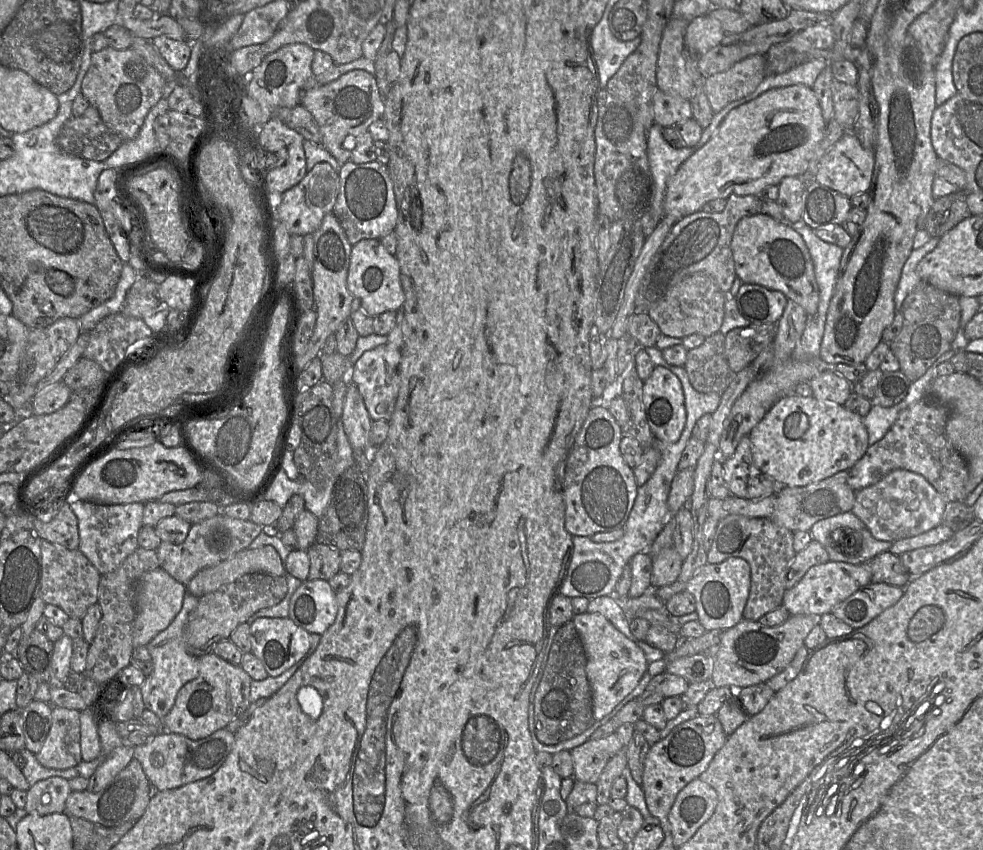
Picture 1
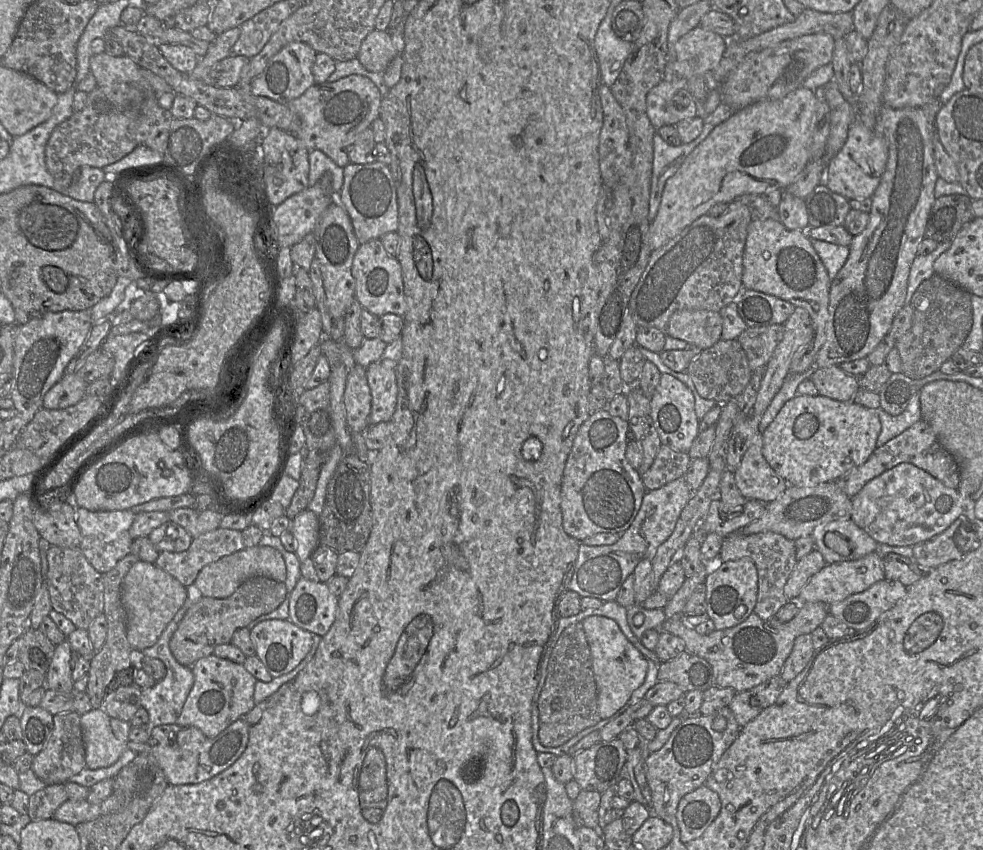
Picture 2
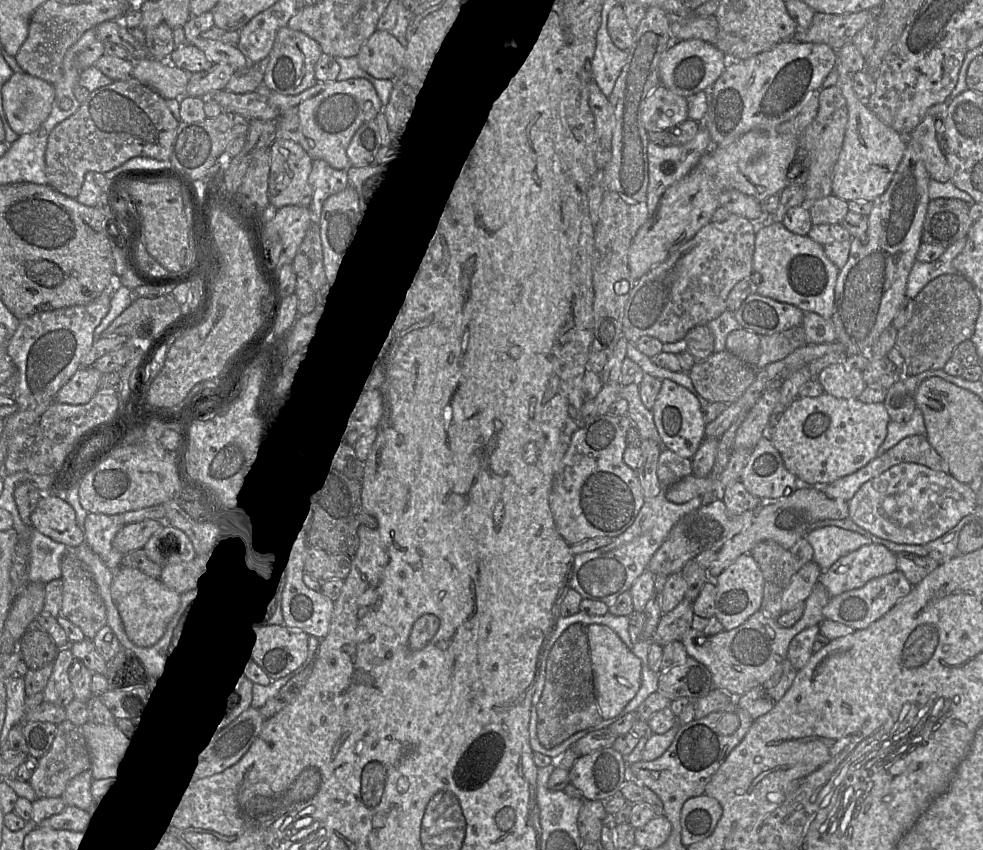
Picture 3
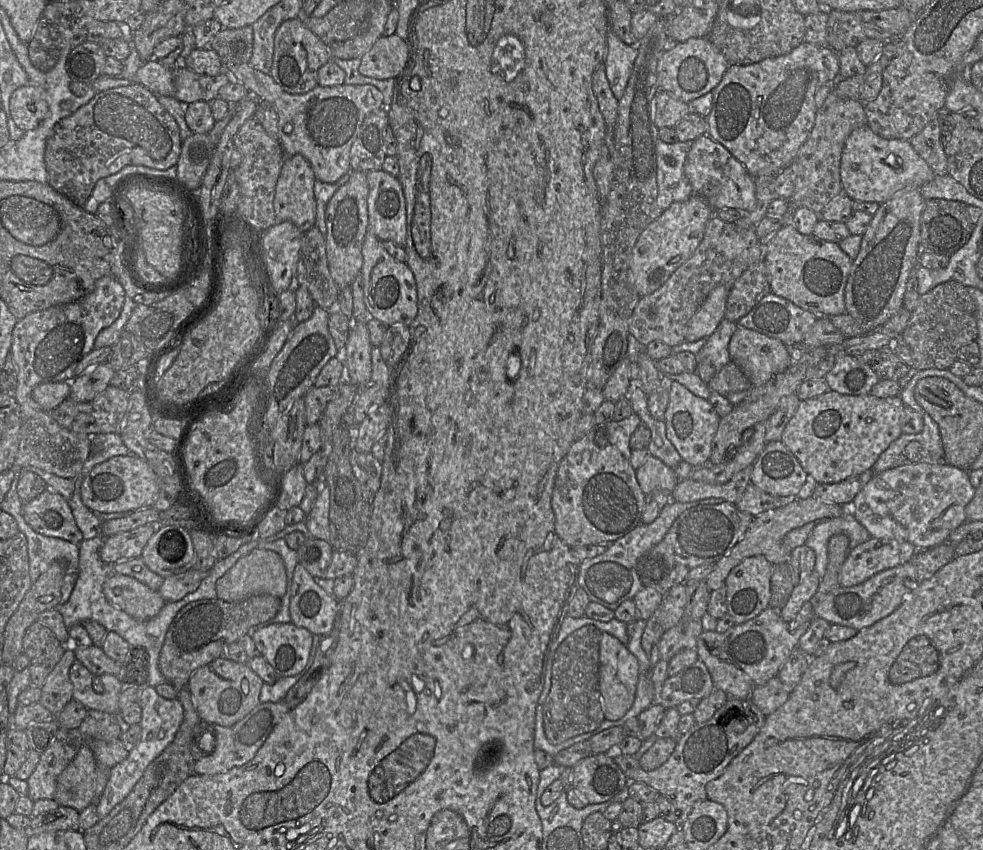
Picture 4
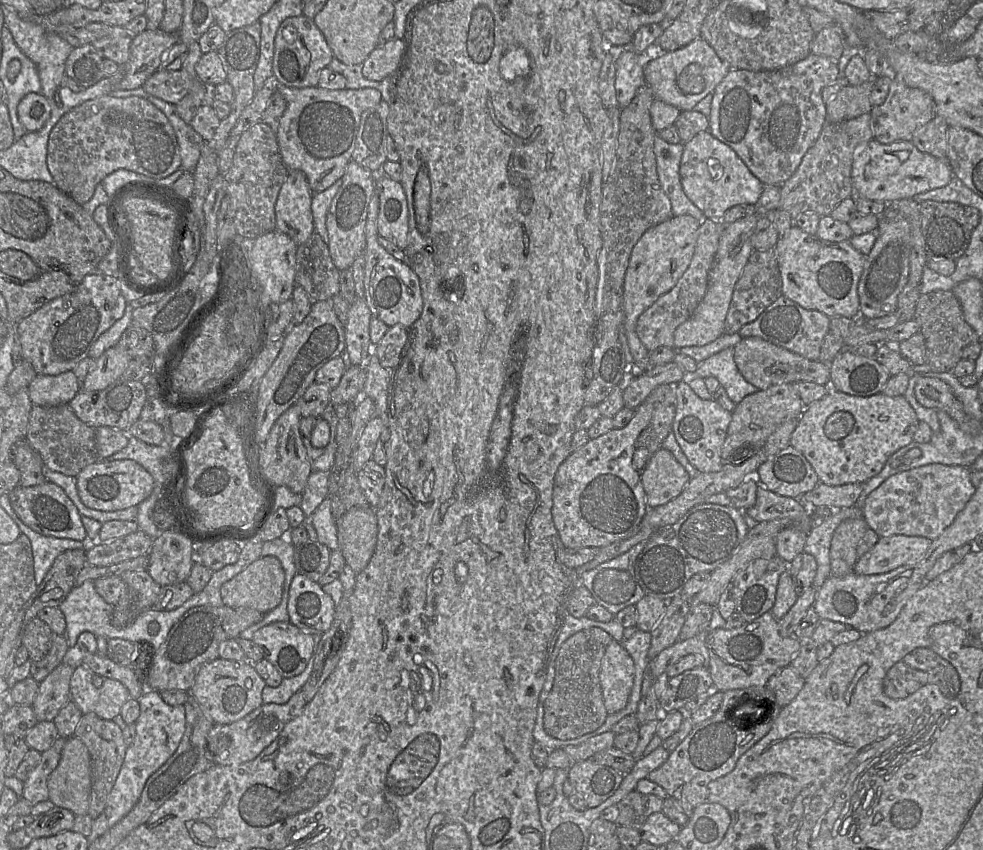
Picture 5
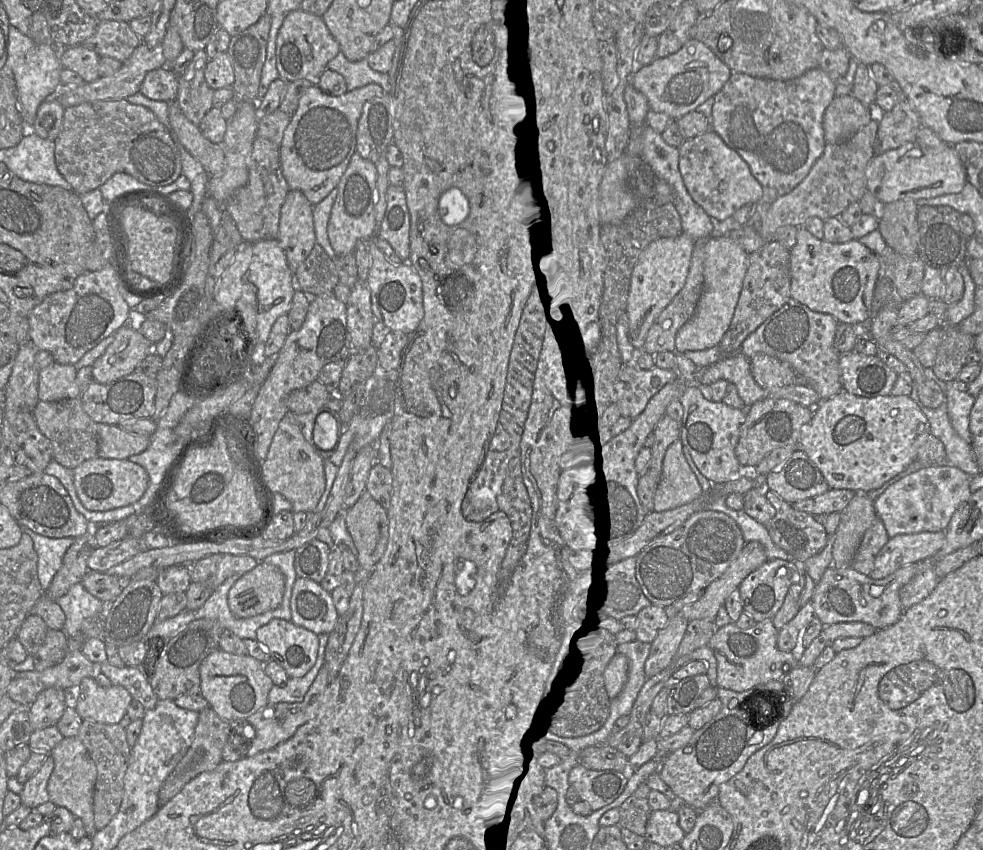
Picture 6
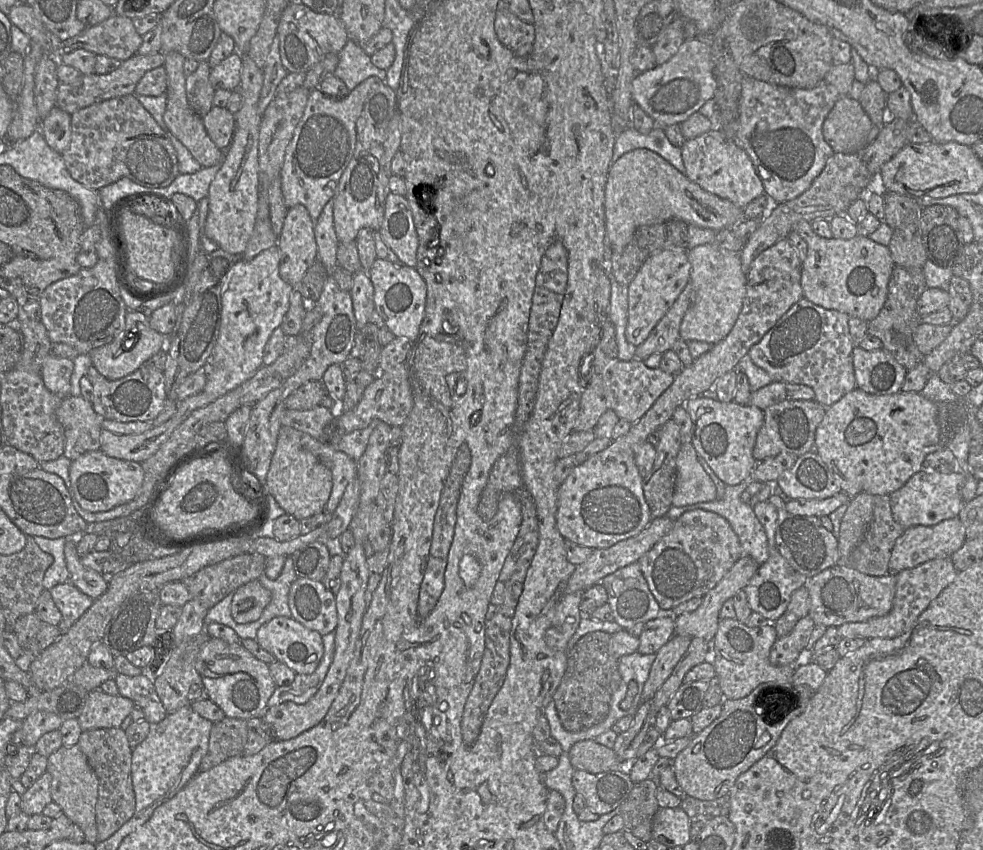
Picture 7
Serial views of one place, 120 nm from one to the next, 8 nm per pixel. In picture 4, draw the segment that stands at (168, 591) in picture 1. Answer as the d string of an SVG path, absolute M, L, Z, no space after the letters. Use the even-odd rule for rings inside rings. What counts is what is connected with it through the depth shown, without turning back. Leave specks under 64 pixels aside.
M111 574L103 584L103 592L110 603L141 622L157 615L166 604L158 591L124 574Z

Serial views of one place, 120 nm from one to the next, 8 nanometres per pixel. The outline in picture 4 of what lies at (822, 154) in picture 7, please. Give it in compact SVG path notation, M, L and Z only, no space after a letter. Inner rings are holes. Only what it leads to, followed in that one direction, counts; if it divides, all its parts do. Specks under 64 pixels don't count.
M802 42L790 53L785 55L766 58L750 65L730 64L720 83L711 92L713 93L713 102L712 109L706 118L707 135L710 136L713 140L722 144L731 153L731 155L744 166L746 171L753 178L759 176L776 176L784 168L790 166L794 162L801 145L808 138L813 128L818 110L814 101L815 93L819 87L824 85L831 85L832 80L839 73L838 53L839 52L833 51L828 46L819 46L807 42Z

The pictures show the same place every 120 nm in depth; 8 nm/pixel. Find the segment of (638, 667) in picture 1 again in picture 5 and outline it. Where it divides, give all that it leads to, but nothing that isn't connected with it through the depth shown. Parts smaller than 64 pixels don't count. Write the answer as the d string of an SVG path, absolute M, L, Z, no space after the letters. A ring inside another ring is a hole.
M614 639L602 658L599 679L608 714L624 709L634 684L634 662Z

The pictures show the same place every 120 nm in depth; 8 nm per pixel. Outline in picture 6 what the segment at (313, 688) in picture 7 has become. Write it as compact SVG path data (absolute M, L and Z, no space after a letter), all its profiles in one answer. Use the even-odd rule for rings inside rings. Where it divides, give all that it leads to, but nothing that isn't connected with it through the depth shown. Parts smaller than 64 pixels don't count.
M319 634L318 655L314 666L300 678L290 678L283 687L273 685L268 693L268 704L301 702L324 664L328 634Z

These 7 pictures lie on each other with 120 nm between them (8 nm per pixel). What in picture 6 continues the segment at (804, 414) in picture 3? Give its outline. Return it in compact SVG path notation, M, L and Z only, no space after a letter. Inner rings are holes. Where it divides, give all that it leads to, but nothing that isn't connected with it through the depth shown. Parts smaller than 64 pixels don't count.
M841 390L813 408L809 423L803 425L798 448L819 468L831 489L869 492L881 488L917 460L919 448L931 434L930 424L920 407L909 396L891 394L865 398Z

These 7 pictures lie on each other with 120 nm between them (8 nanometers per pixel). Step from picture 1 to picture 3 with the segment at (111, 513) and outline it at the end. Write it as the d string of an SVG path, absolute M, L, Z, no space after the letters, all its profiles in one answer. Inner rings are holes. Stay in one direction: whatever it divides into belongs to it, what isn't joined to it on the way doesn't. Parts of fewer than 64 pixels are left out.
M88 513L84 521L85 543L112 570L121 566L123 558L123 554L114 549L112 540L124 525L122 514Z

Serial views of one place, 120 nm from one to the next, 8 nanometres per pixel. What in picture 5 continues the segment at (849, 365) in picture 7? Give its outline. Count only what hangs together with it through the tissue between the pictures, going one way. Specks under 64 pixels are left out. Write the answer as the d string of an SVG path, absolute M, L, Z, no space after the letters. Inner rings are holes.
M780 296L753 322L744 325L738 333L742 338L760 337L808 360L819 361L821 345L829 332L829 324L830 318L825 314L815 310L805 310L797 303Z

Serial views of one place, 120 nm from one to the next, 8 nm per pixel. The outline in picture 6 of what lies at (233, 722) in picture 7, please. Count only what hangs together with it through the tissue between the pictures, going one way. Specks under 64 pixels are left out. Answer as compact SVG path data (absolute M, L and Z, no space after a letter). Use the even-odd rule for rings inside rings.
M211 707L199 712L194 738L190 747L167 776L159 790L158 802L160 806L165 805L177 795L182 788L197 775L215 769L223 761L223 749L228 742L232 726L232 723L220 718Z

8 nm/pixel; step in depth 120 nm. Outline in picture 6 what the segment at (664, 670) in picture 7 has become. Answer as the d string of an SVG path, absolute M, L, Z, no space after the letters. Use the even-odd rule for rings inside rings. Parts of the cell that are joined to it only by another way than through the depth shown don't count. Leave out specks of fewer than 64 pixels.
M672 612L665 628L658 631L651 643L650 654L645 662L646 680L668 668L684 637L688 620L680 612Z

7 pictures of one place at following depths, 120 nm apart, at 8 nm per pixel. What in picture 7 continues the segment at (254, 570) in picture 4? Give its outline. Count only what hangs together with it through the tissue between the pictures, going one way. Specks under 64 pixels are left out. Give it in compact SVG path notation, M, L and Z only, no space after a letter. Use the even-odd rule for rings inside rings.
M258 579L252 580L234 591L230 606L231 616L239 624L256 621L270 600L270 591Z

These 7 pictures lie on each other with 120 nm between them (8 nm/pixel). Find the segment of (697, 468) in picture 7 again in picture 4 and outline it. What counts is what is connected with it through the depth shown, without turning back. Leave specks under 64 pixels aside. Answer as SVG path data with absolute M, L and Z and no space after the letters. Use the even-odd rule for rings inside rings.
M649 454L643 464L636 469L636 476L646 495L655 492L671 493L680 481L673 468Z

